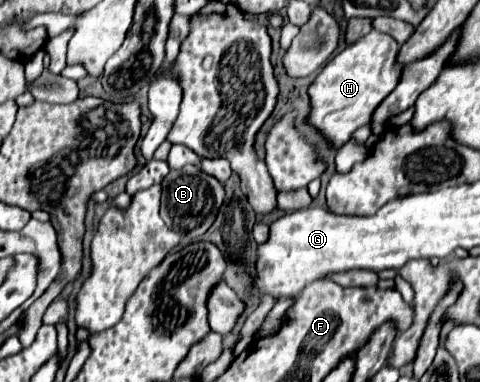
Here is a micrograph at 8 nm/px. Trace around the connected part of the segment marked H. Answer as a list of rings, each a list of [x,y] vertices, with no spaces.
[[[372,30],[370,34],[358,38],[346,50],[342,50],[334,60],[330,60],[310,86],[310,122],[334,144],[342,146],[350,140],[352,132],[372,120],[378,104],[396,88],[402,64],[396,62],[398,42],[392,36]]]

